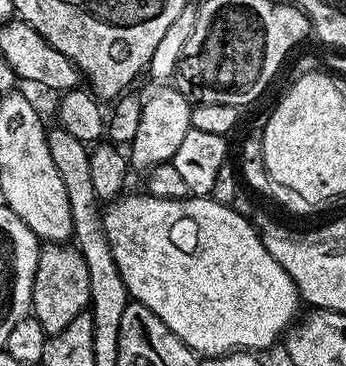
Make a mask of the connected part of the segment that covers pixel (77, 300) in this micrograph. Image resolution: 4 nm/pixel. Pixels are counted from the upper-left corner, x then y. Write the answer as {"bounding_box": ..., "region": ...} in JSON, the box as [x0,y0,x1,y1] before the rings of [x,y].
{"bounding_box":[32,243,90,336],"region":[[[50,243],[41,246],[38,265],[32,286],[32,305],[34,318],[44,326],[45,336],[58,334],[74,317],[85,314],[90,303],[90,273],[86,261],[75,246],[64,243]]]}

